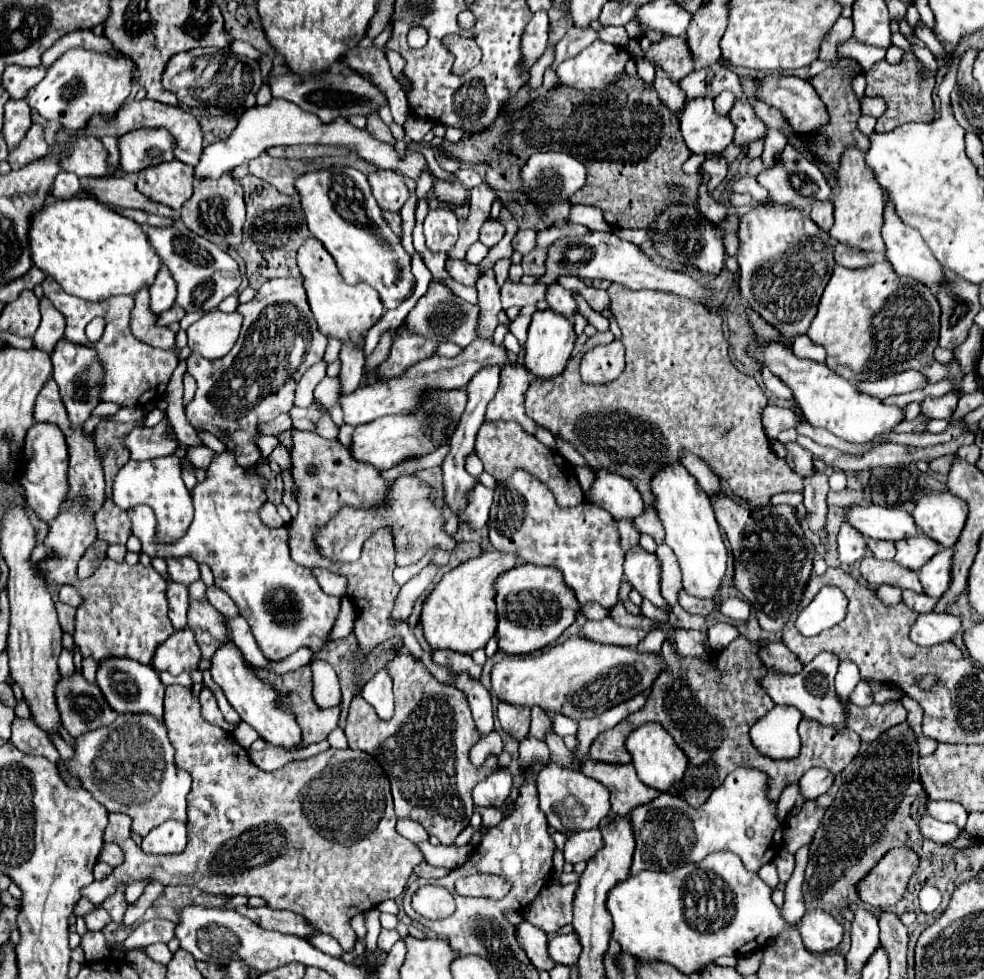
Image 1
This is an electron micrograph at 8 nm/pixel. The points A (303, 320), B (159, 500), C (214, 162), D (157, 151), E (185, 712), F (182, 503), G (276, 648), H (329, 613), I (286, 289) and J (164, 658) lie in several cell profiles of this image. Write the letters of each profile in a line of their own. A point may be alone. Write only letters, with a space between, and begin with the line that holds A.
A I
B F
C
D
E
G H
J

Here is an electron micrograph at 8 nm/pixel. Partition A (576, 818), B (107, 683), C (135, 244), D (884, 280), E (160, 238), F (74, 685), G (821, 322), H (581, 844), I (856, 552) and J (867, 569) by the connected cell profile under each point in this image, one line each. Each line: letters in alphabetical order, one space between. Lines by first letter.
A
B
C
D G
E
F
H
I
J

